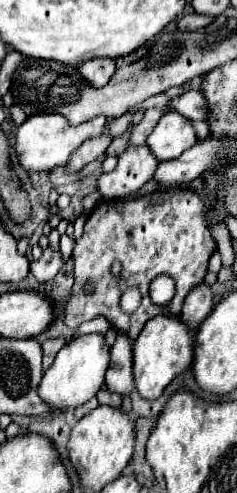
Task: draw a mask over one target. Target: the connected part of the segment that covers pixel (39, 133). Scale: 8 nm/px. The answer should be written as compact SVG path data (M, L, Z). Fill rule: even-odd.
M36 114L30 116L16 132L16 156L20 166L26 172L50 172L58 166L64 166L68 162L68 156L84 138L90 138L92 134L100 134L100 130L106 124L106 116L96 116L84 124L68 126L66 118L60 118L60 114Z

